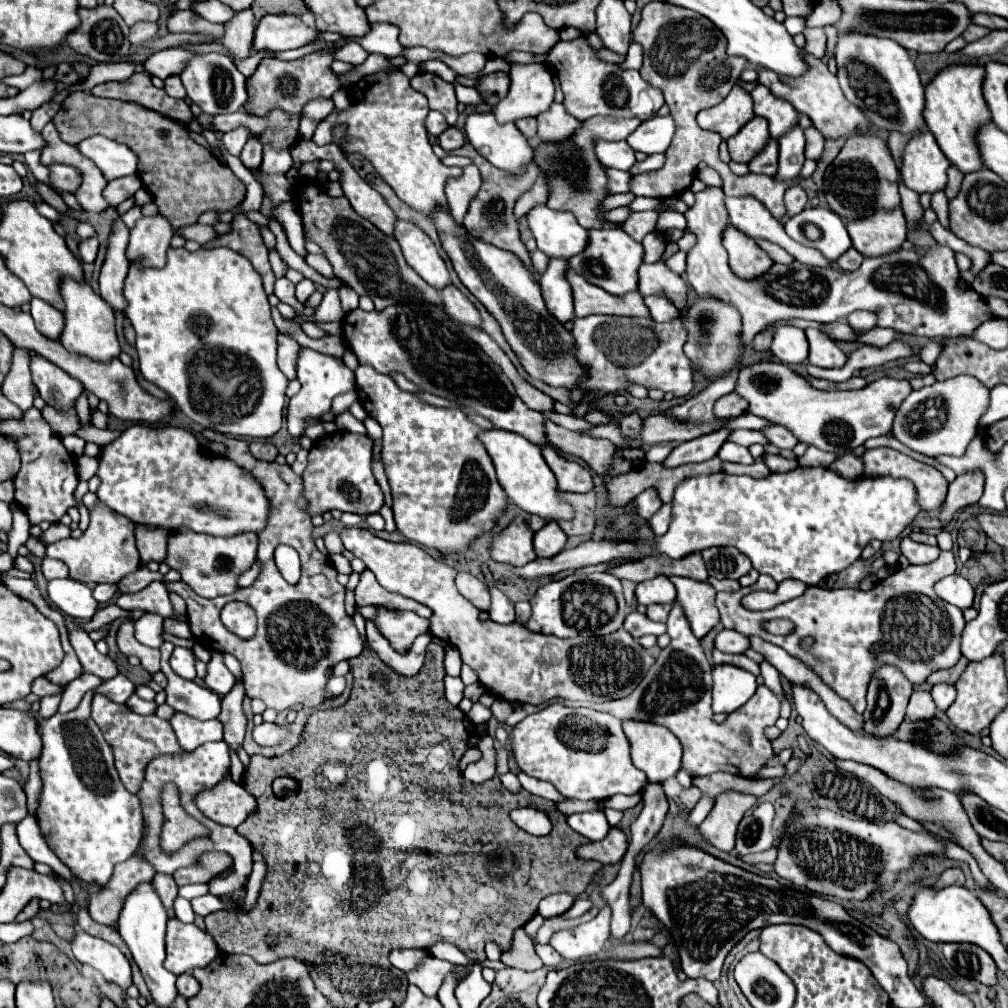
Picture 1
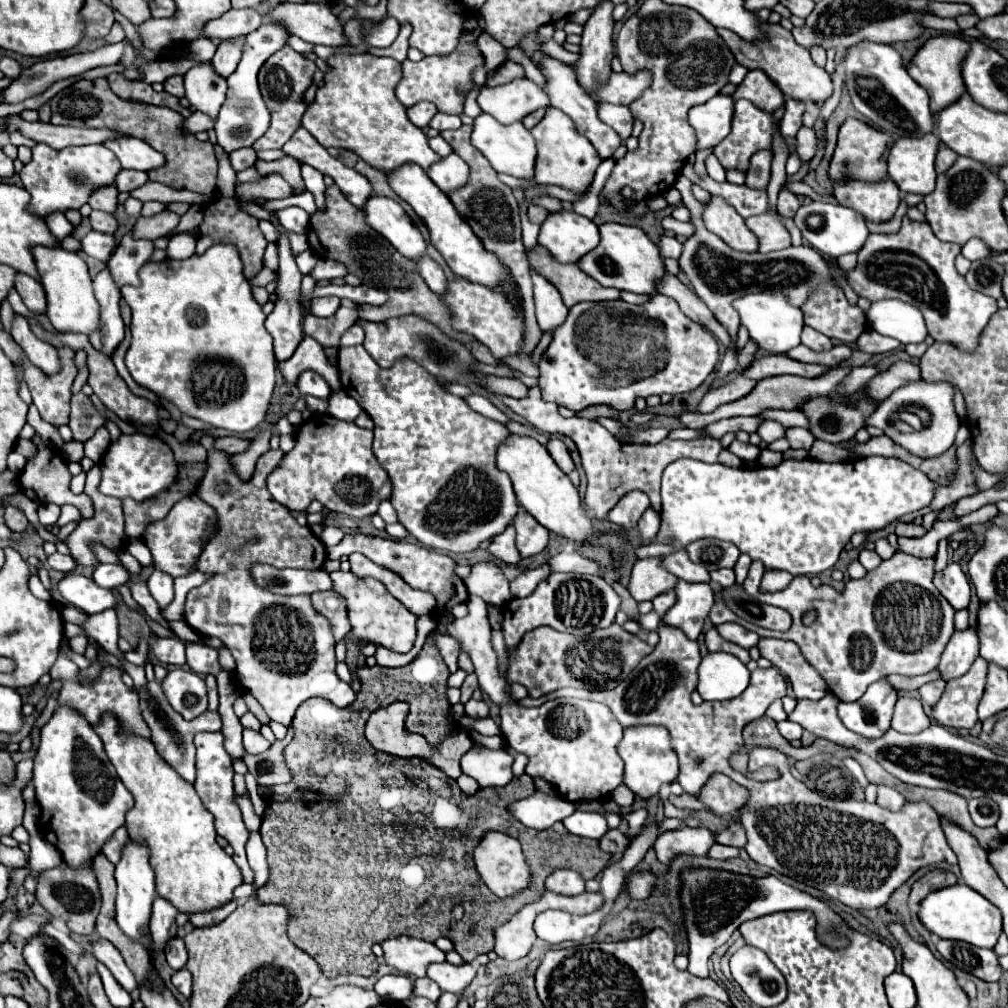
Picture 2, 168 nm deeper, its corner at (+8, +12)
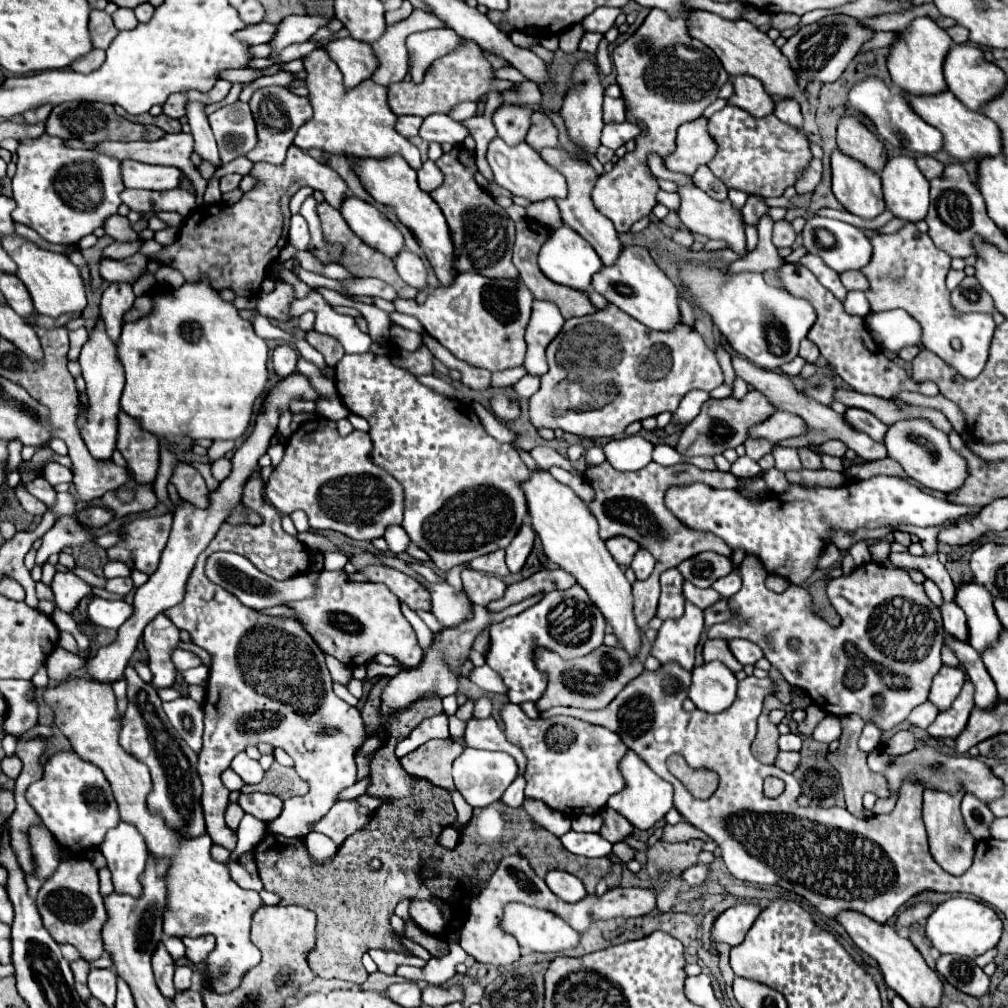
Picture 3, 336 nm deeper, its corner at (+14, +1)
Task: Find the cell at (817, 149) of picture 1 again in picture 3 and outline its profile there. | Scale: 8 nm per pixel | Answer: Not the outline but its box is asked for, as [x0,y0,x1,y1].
[795,157,821,193]

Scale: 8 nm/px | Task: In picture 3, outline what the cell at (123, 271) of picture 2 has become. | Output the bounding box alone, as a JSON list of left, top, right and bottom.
[101,283,135,341]

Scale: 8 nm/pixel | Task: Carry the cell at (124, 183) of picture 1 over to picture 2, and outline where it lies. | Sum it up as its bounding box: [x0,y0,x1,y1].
[115,170,149,192]

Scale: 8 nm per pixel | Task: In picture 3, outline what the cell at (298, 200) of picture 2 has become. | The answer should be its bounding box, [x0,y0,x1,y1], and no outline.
[289,215,309,251]

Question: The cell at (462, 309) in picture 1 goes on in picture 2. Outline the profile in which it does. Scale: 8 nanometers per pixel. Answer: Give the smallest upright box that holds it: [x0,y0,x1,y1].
[417,254,445,294]

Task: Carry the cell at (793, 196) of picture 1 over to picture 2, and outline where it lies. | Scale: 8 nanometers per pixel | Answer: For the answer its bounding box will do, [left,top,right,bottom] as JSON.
[777,188,801,218]

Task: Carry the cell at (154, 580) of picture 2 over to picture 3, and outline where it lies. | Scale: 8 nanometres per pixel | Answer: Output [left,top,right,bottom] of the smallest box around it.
[143,613,179,687]

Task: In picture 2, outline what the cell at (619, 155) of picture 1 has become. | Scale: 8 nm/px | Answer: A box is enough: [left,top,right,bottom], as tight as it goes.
[537,56,621,158]

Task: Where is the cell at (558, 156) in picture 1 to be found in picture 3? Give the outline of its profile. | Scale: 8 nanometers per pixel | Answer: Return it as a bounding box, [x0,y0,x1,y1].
[601,123,639,149]

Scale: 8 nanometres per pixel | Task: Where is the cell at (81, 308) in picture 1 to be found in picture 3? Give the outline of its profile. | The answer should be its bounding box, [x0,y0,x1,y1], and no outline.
[3,235,87,319]

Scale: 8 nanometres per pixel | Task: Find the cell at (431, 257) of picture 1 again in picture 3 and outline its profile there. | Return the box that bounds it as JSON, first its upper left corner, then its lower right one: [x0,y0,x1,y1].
[339,197,405,259]

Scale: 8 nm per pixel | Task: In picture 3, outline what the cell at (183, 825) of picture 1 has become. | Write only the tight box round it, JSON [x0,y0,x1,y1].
[45,679,263,993]

